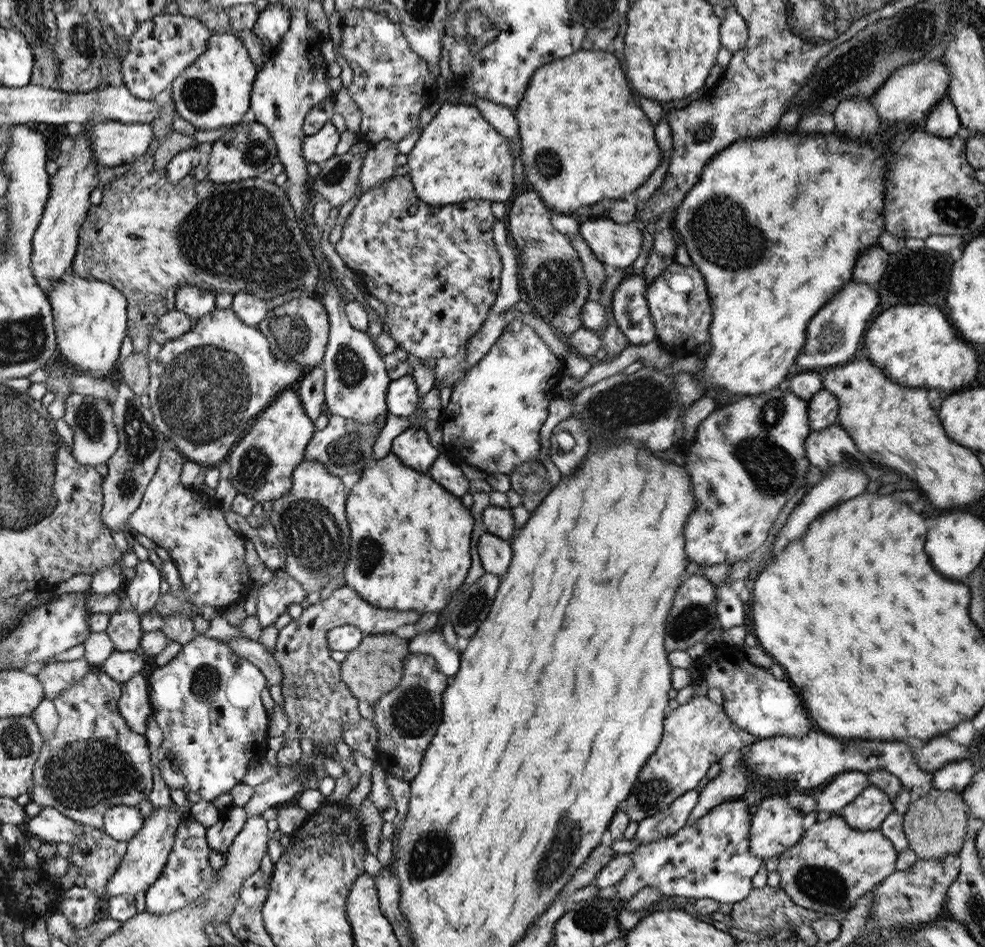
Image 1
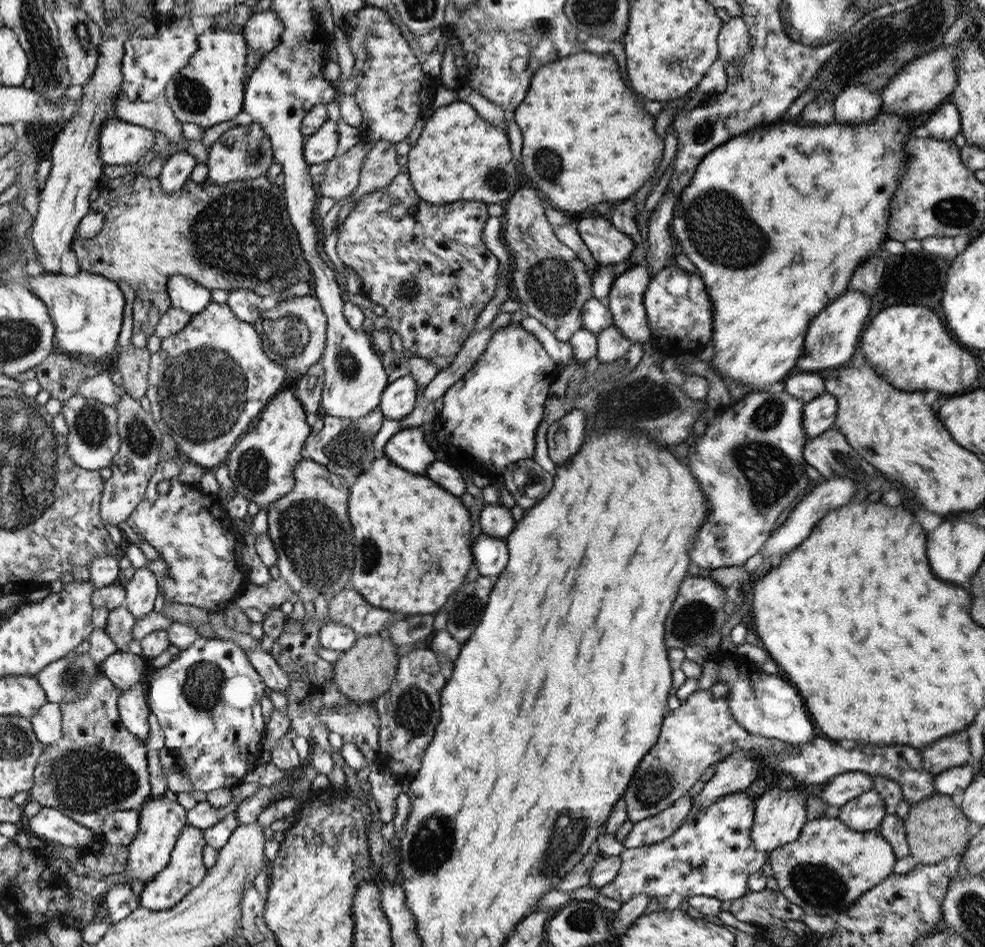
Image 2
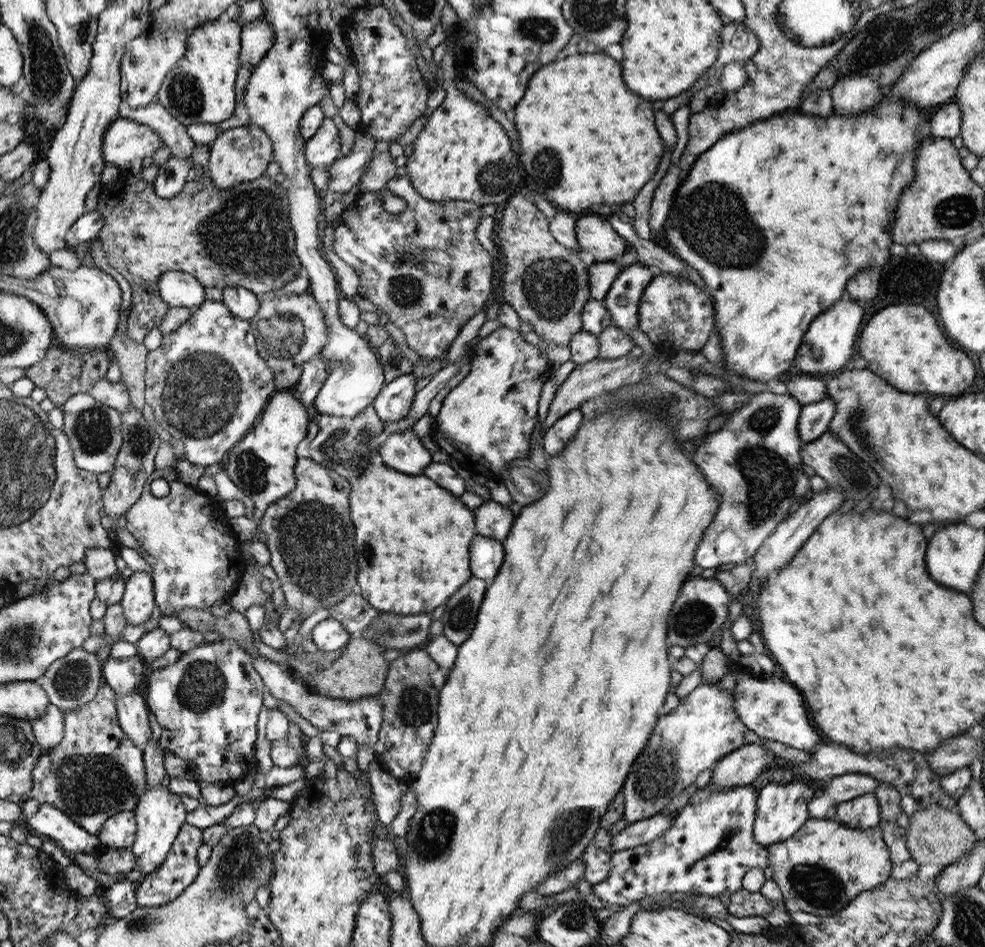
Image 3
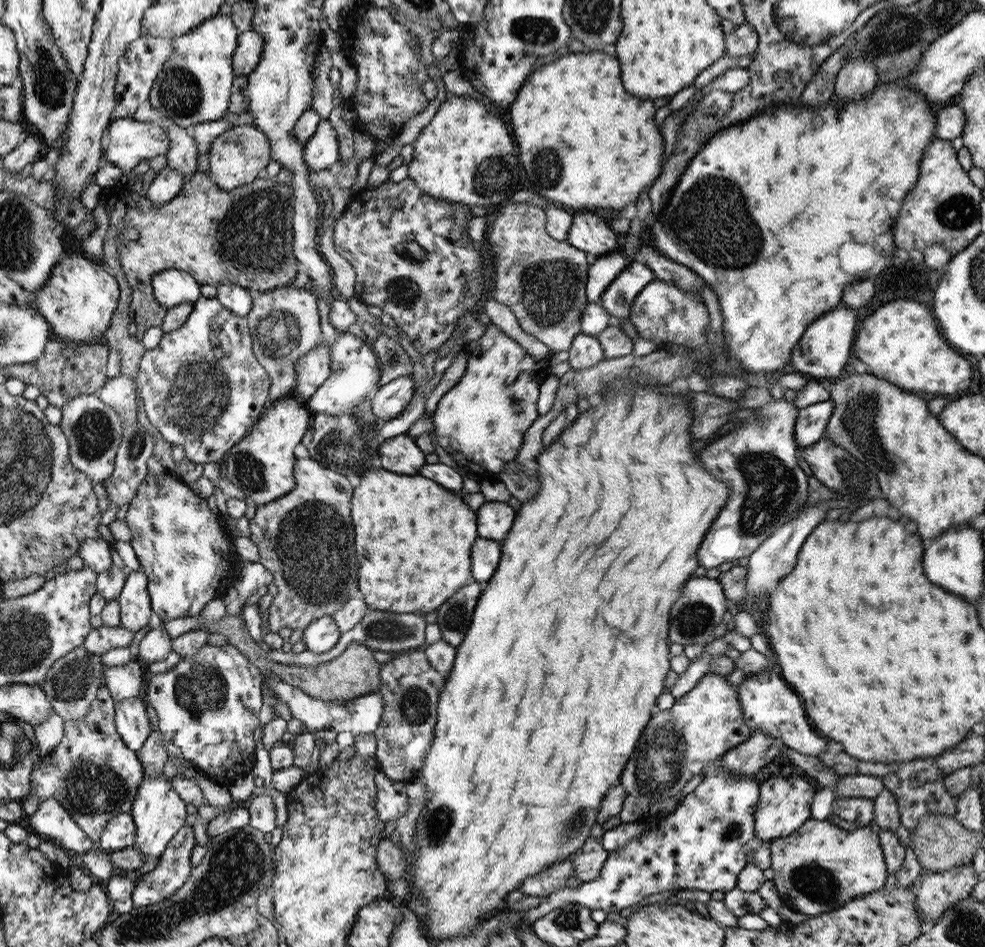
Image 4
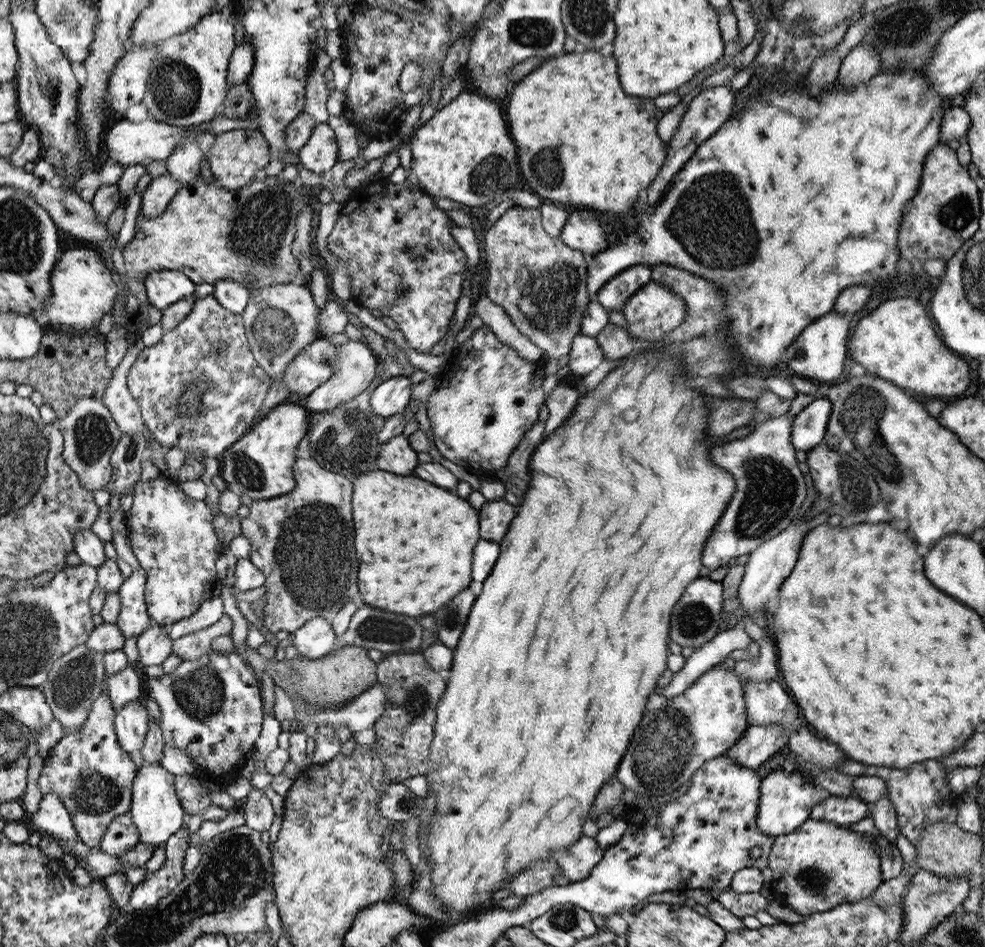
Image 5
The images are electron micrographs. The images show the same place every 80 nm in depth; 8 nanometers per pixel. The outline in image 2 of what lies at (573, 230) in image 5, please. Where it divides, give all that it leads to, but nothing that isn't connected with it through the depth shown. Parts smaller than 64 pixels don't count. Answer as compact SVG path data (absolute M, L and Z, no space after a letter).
M587 217L576 223L580 239L600 265L612 266L617 262L624 262L636 248L635 238L622 233L608 217Z

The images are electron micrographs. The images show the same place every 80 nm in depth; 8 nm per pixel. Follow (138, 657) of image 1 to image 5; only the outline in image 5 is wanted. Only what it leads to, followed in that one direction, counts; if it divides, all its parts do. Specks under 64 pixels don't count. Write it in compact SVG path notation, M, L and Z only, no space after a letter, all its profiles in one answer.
M128 666L118 674L106 676L106 690L114 708L120 710L125 704L138 700L142 692L143 674L139 666Z

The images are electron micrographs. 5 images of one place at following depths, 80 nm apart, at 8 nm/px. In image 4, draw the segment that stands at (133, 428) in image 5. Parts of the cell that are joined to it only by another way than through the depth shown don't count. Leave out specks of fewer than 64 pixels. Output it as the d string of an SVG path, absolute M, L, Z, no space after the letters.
M124 373L108 378L96 396L113 408L122 418L122 423L137 420L138 405L135 382Z

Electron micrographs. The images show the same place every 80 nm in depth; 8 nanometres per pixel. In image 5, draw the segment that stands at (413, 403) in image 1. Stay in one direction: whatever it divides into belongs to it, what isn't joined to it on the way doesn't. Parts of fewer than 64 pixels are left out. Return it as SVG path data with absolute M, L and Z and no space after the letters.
M394 377L381 382L369 400L371 411L384 419L404 412L411 402L410 377Z

